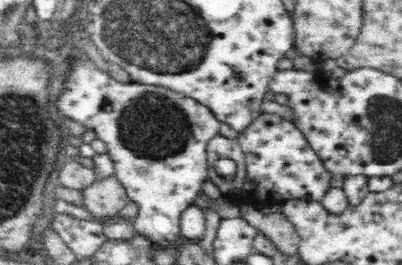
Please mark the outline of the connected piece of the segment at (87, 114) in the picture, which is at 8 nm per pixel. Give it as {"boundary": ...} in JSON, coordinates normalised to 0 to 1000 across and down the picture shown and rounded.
{"boundary":[[[214,208],[201,215],[187,234],[187,268],[172,275],[182,298],[167,313],[162,358],[142,374],[139,389],[152,404],[147,419],[162,442],[236,491],[239,517],[266,536],[266,574],[281,589],[286,611],[284,660],[306,687],[323,751],[336,755],[348,777],[346,811],[336,826],[343,879],[371,891],[393,925],[448,932],[465,917],[450,872],[450,811],[475,777],[485,732],[515,679],[515,570],[525,525],[547,509],[547,464],[515,404],[453,351],[381,321],[296,313],[261,283],[261,264],[244,260]]]}

